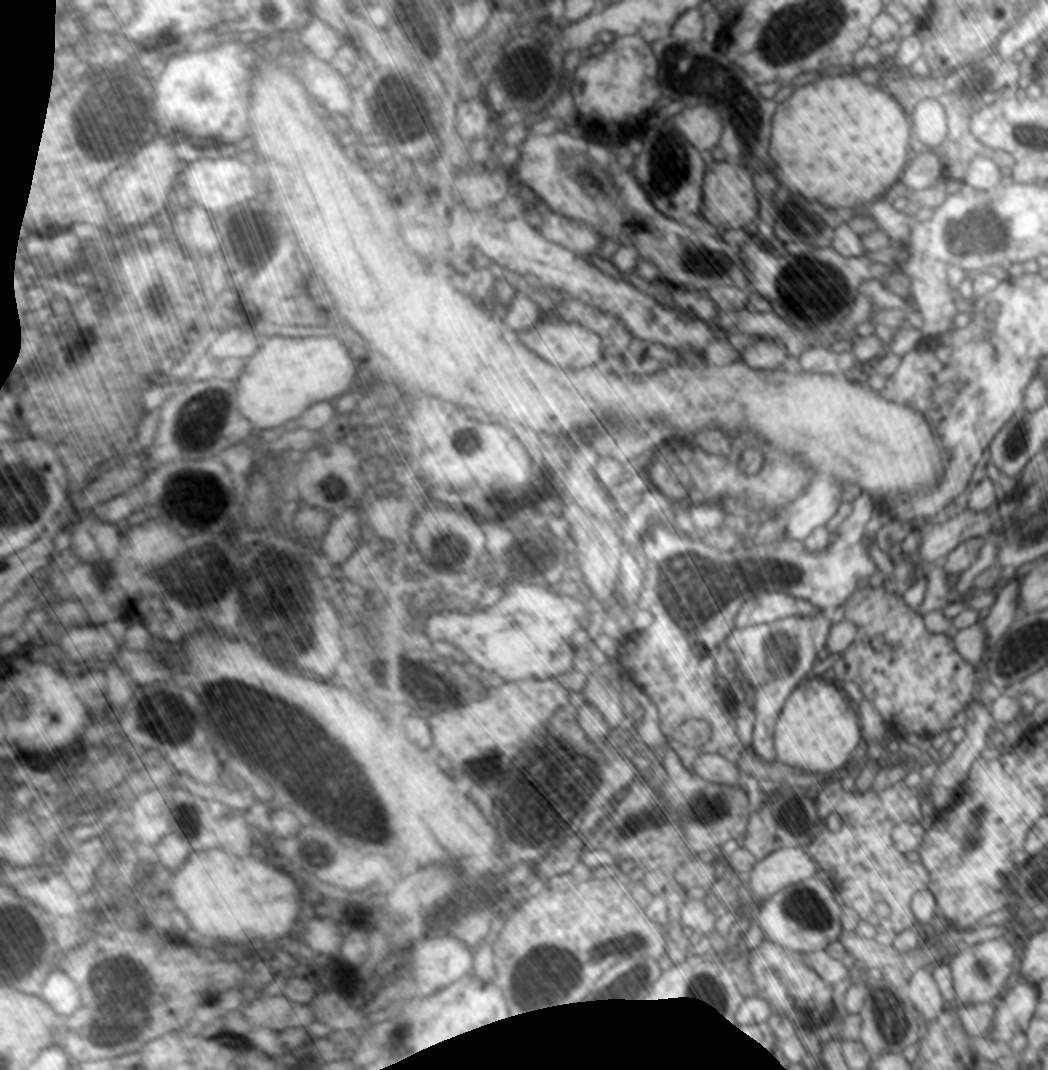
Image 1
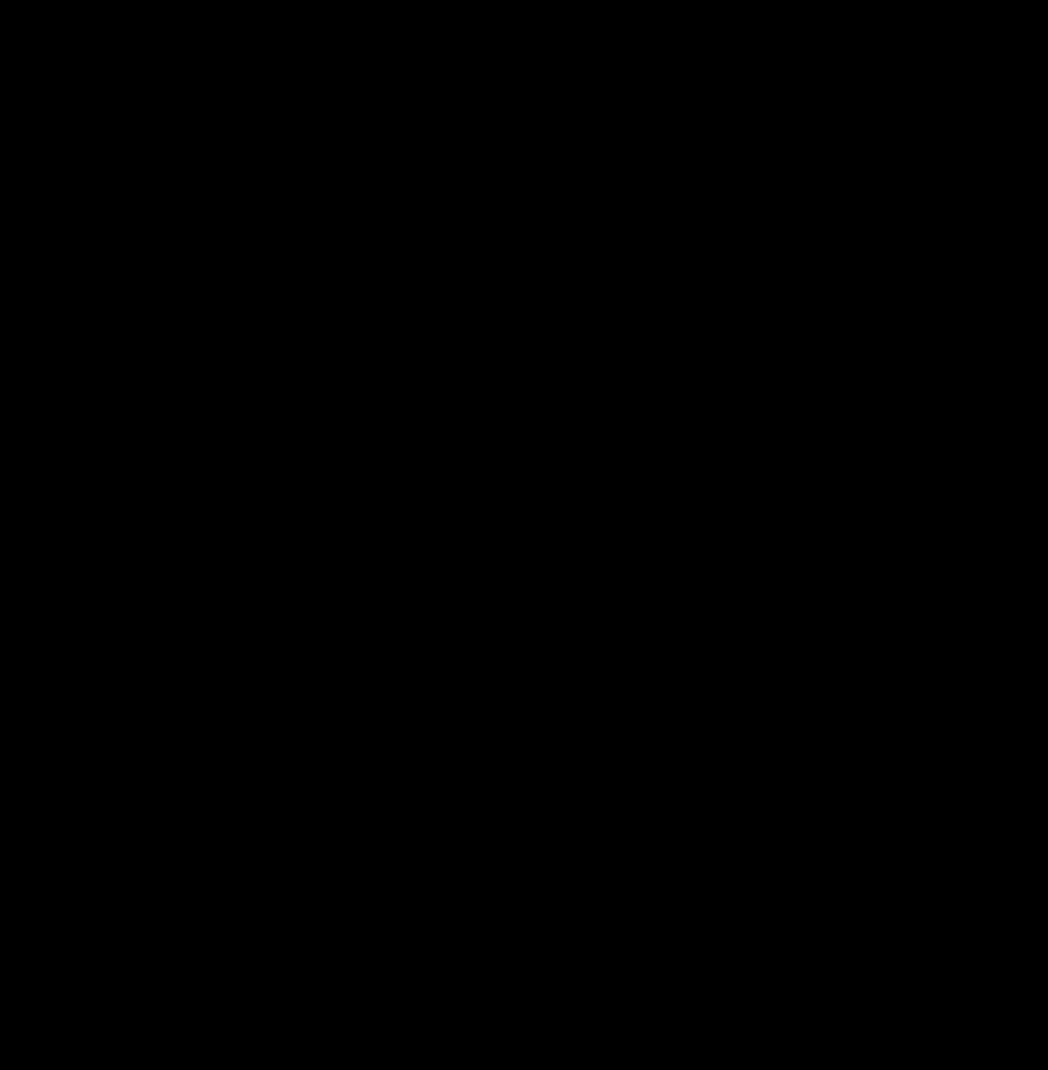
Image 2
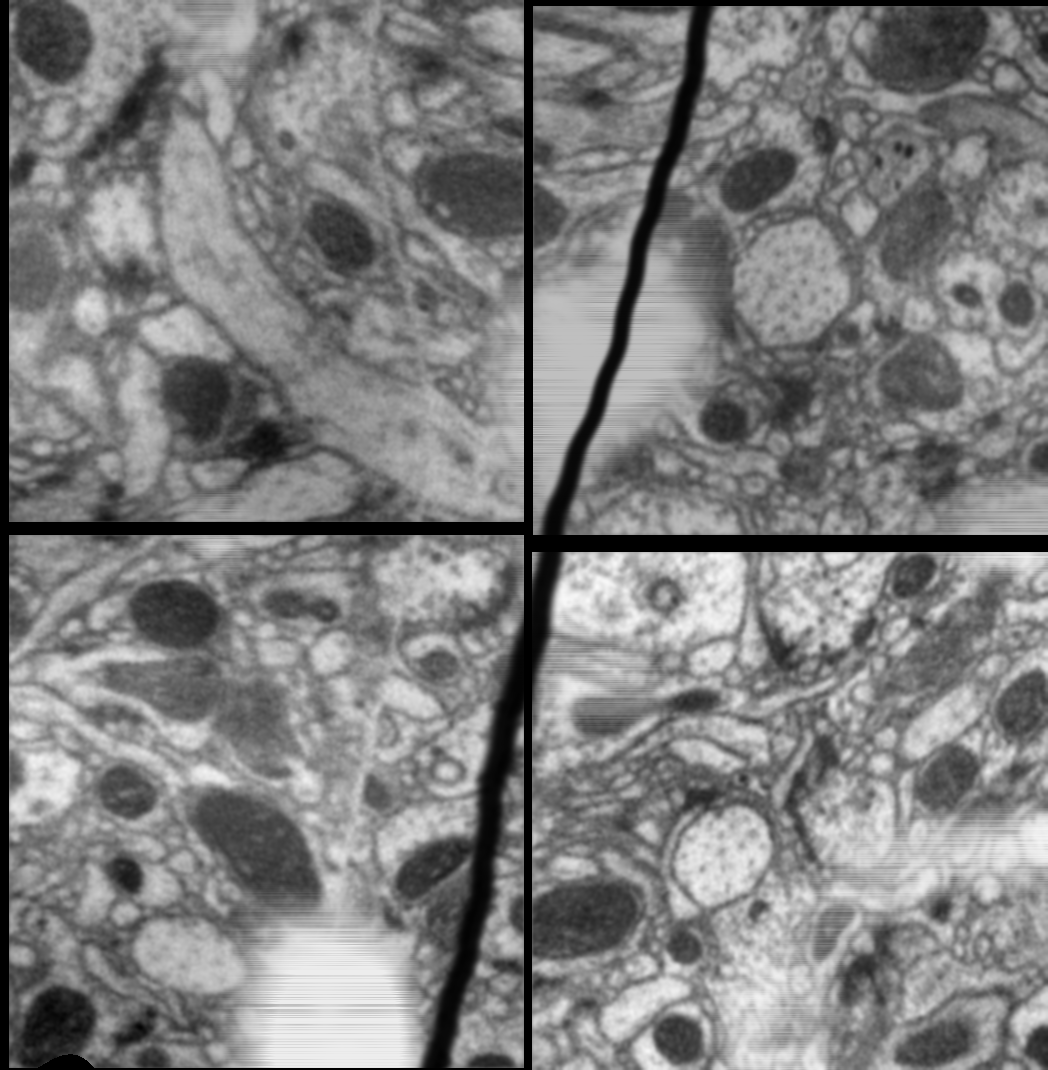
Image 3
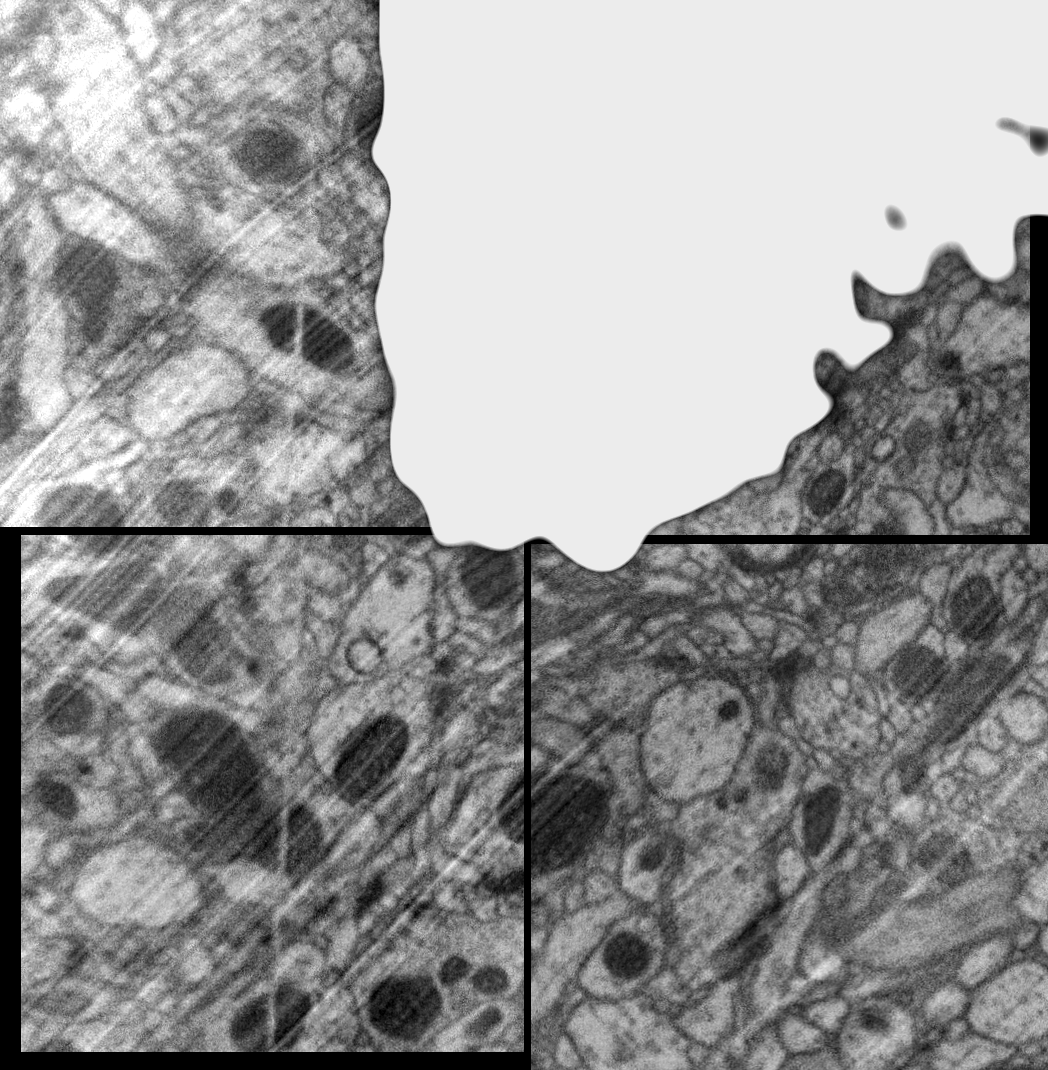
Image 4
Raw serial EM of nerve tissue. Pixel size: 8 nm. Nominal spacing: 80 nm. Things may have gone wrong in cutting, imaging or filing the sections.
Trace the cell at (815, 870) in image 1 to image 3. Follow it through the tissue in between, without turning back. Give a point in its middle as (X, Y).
(638, 1005)

